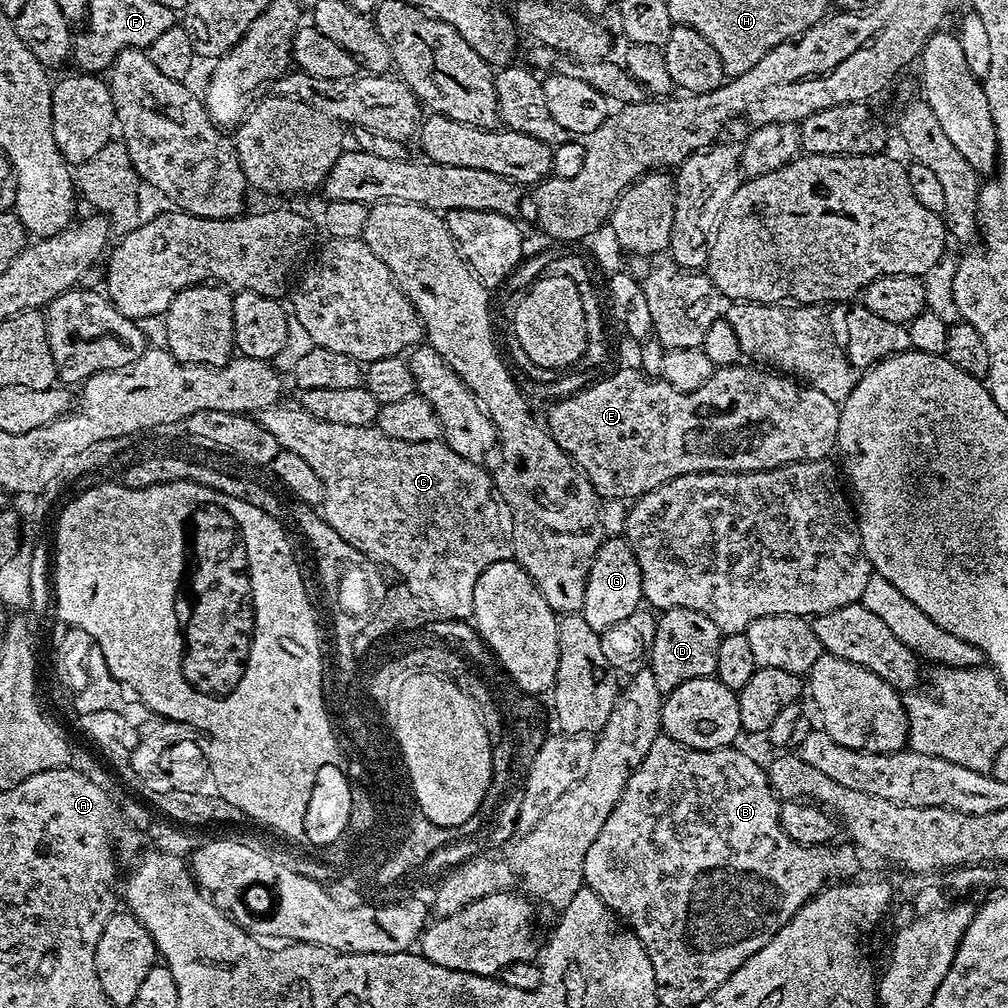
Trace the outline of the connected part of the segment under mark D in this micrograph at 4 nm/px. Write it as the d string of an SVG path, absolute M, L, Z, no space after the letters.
M689 608L667 609L657 619L656 637L650 657L650 667L661 693L668 694L679 684L687 685L689 682L700 682L705 678L715 677L721 641L720 627L706 613L695 612Z

